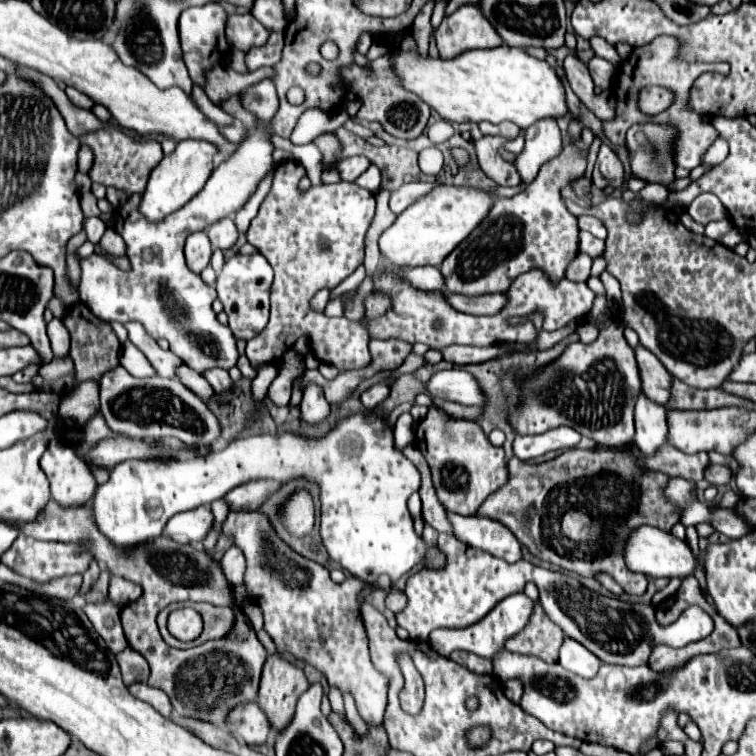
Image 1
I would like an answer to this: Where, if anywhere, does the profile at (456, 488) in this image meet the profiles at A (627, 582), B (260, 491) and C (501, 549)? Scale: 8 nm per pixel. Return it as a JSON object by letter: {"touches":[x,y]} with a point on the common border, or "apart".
{"A":{"touches":[497,489]},"B":"apart","C":{"touches":[460,514]}}

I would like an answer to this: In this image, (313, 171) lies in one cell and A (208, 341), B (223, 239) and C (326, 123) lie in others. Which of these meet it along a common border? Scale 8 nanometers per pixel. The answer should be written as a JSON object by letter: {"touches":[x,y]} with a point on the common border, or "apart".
{"A":{"touches":[270,140]},"B":"apart","C":{"touches":[300,144]}}

